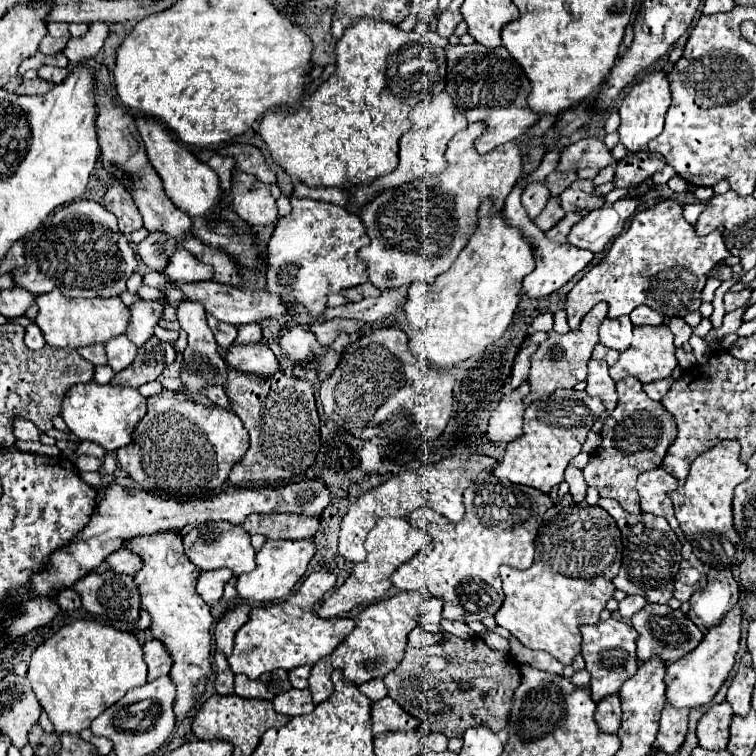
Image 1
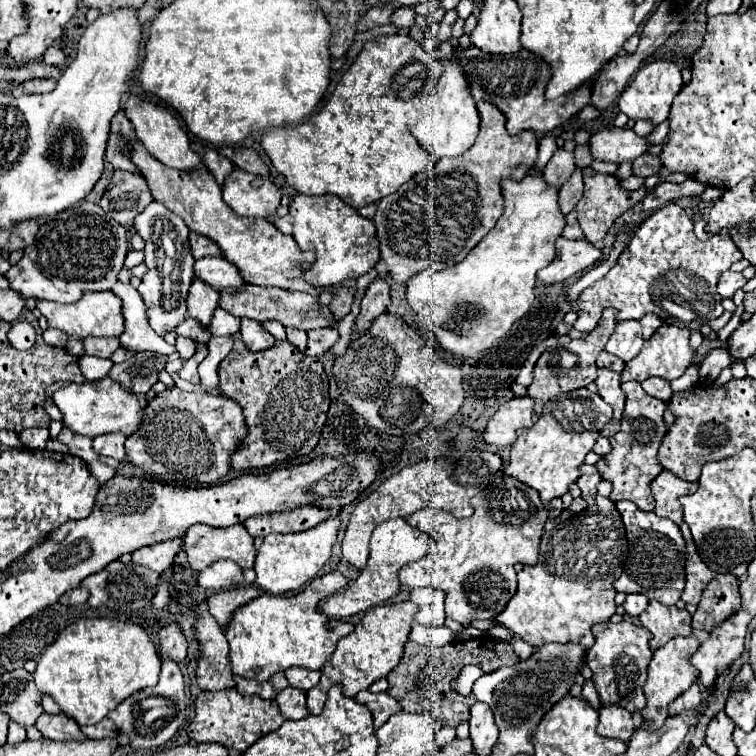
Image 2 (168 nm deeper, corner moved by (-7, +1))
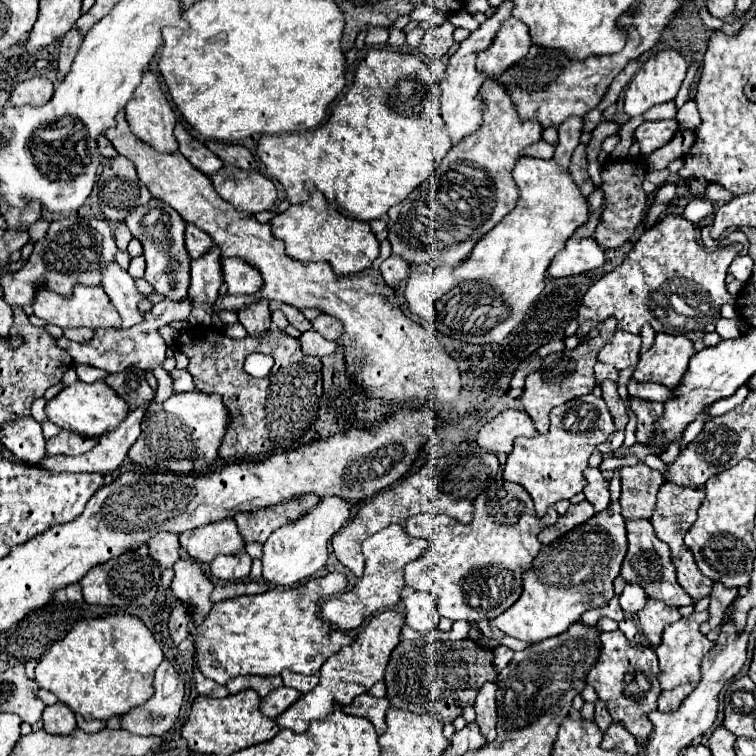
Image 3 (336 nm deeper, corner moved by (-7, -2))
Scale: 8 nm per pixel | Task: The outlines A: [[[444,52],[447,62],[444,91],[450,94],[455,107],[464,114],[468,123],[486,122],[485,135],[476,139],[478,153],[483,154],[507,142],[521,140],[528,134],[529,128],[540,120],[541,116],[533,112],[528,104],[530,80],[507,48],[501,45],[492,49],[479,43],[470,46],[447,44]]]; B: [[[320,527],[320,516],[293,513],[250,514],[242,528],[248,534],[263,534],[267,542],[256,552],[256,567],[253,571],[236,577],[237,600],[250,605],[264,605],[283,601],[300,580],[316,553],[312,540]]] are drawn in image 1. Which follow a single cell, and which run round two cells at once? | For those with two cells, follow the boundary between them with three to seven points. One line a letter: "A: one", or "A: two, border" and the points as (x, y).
A: one
B: two, border (311, 538), (289, 539), (267, 539)

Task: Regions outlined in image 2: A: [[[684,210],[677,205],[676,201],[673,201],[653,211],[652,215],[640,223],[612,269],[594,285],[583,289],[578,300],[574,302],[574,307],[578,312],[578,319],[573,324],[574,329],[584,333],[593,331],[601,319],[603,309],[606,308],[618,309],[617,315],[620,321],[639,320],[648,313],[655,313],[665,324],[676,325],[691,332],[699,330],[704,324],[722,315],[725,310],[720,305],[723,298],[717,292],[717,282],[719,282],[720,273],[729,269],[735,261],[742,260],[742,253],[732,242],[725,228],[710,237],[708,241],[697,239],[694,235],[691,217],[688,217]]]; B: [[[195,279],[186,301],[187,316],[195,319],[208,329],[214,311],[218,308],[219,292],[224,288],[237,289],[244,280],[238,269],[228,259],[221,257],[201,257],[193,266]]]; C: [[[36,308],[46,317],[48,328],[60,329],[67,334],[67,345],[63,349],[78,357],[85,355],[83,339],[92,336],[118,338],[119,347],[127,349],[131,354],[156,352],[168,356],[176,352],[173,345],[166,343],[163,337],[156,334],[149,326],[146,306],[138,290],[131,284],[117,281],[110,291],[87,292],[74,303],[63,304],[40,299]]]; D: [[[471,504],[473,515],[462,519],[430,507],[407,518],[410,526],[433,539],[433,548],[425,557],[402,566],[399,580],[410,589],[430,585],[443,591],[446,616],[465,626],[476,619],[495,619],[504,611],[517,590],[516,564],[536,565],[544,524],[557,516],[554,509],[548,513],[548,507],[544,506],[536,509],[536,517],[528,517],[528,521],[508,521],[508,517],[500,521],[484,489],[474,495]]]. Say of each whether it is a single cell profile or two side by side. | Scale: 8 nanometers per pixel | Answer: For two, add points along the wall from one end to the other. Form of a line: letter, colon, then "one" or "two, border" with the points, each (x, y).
A: one
B: two, border (195, 278), (197, 277), (219, 291)
C: two, border (110, 290), (120, 300), (121, 305), (124, 328), (119, 337)
D: one

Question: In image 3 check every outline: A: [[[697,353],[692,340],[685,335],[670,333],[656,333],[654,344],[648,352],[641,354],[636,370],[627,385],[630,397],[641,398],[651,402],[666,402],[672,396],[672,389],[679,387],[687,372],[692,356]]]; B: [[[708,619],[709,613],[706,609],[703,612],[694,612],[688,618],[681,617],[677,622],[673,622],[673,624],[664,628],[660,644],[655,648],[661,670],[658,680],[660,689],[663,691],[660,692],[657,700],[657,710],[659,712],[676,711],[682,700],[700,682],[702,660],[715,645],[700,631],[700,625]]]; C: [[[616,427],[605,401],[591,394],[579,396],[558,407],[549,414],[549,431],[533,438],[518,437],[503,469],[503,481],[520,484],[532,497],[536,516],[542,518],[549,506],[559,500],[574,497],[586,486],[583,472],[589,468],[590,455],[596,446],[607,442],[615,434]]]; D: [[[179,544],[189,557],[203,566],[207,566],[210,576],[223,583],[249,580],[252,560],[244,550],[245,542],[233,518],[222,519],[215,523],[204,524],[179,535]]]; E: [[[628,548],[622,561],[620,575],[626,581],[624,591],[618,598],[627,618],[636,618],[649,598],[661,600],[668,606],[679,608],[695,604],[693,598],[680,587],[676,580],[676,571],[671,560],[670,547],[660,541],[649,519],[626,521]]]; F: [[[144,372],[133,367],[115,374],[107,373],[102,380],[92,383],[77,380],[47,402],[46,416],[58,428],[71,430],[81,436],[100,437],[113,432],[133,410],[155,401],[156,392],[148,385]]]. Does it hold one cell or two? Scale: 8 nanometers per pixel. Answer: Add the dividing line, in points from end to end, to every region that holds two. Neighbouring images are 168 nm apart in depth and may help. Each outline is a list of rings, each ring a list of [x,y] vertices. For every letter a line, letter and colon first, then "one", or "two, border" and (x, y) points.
A: two, border (632, 379), (653, 381), (666, 385), (671, 390)
B: two, border (694, 686), (691, 684), (680, 684), (671, 689), (662, 690)
C: one
D: two, border (244, 551), (241, 550), (236, 554), (219, 554), (208, 566)
E: two, border (627, 583), (637, 583), (648, 598)
F: two, border (103, 379), (125, 402), (129, 412)

